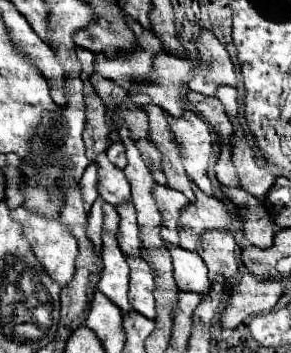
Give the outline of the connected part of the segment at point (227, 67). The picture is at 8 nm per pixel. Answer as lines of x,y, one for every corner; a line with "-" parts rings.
203,31
195,47
199,51
199,65
195,77
189,81
191,91
213,97
221,85
237,87
235,67
229,59
229,53
213,33

